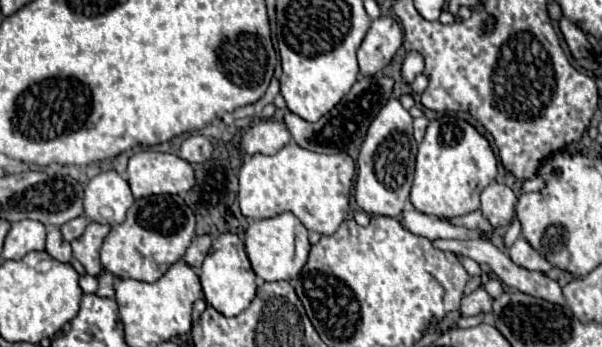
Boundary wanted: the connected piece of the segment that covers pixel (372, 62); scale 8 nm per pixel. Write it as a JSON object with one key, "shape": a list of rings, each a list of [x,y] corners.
{"shape":[[[378,17],[372,21],[360,49],[358,67],[362,75],[376,75],[382,71],[402,45],[402,27],[392,17]]]}

